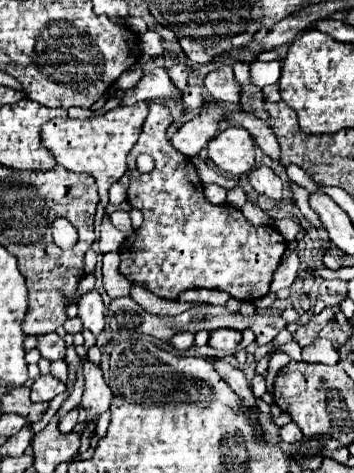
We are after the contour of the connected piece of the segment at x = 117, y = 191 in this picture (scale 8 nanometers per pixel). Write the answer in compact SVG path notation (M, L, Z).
M116 181L116 183L110 187L108 193L110 193L110 203L114 203L114 205L126 201L126 187L122 185L122 181Z

